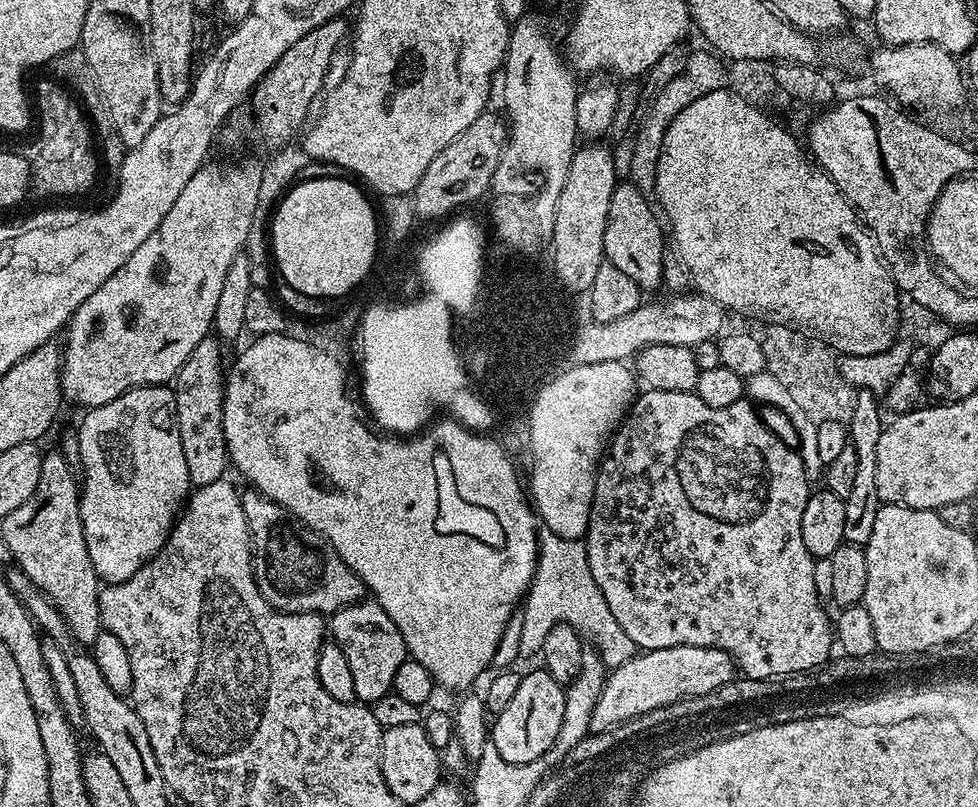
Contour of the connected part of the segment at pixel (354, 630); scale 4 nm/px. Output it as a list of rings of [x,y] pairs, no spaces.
[[[365,598],[331,613],[330,636],[342,654],[346,654],[354,677],[354,694],[359,703],[371,706],[392,691],[394,676],[402,662],[409,659],[409,654],[398,626],[390,622],[390,614],[386,614],[380,604]]]

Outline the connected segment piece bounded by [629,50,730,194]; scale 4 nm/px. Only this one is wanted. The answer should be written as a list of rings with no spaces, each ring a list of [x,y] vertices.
[[[713,51],[694,52],[686,60],[682,70],[670,79],[651,102],[637,132],[636,150],[630,160],[631,183],[640,191],[648,194],[656,186],[657,162],[661,154],[662,142],[670,122],[682,110],[704,94],[730,86],[730,72],[727,63]]]

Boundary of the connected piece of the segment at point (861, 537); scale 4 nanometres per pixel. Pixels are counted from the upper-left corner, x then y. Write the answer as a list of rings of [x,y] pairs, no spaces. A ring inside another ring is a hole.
[[[857,391],[856,405],[851,418],[846,421],[850,446],[858,454],[858,470],[855,471],[854,486],[850,494],[844,499],[846,506],[846,530],[844,531],[845,544],[859,544],[861,546],[870,542],[870,534],[874,534],[874,518],[878,518],[878,510],[882,501],[878,498],[878,482],[874,482],[878,462],[876,461],[876,447],[878,438],[884,433],[885,421],[880,420],[881,402],[875,395],[867,391]]]

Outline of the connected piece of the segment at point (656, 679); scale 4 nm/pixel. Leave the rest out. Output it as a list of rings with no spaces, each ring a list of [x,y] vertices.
[[[670,646],[641,651],[607,673],[598,706],[594,706],[594,718],[590,718],[592,732],[609,732],[653,708],[678,703],[685,698],[708,696],[735,676],[735,660],[717,648]]]

